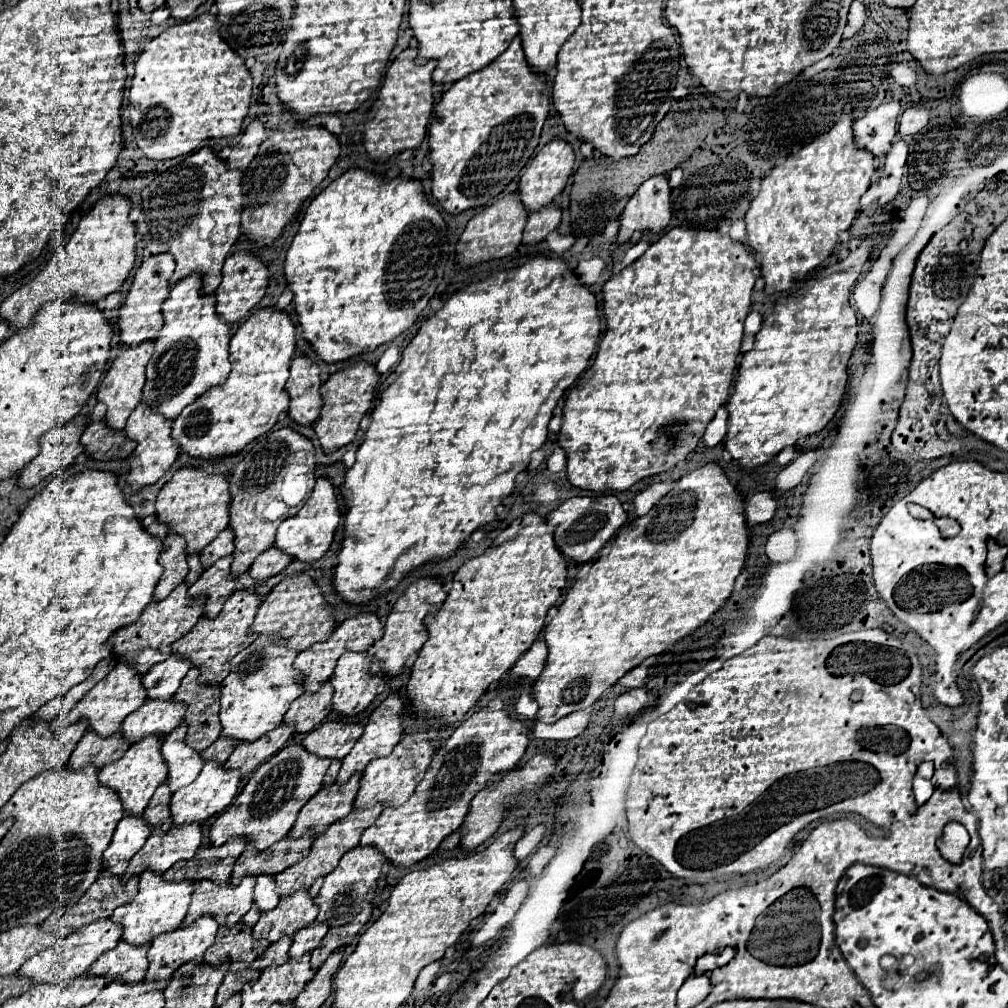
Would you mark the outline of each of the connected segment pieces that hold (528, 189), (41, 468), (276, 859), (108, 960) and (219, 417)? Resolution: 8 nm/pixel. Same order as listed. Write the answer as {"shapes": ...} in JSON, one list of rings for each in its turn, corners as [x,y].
{"shapes":[[[[552,140],[550,144],[546,144],[536,158],[530,160],[524,176],[520,178],[520,188],[518,188],[518,196],[522,206],[526,208],[526,212],[538,212],[542,208],[546,208],[548,204],[552,204],[552,200],[564,190],[568,176],[572,172],[574,166],[574,152],[570,148],[570,144],[566,144],[564,140]]],[[[76,420],[68,422],[62,428],[56,428],[40,438],[40,454],[20,472],[20,488],[32,488],[44,478],[54,474],[60,468],[66,468],[82,452],[80,446],[82,428],[76,426]]],[[[286,836],[274,846],[270,846],[270,850],[264,850],[264,852],[258,852],[252,846],[246,846],[244,854],[234,864],[230,880],[240,882],[240,878],[244,878],[246,874],[254,874],[254,876],[280,874],[288,866],[294,866],[296,862],[300,862],[300,858],[306,858],[310,852],[310,846],[312,846],[310,836],[304,836],[298,840]]],[[[120,940],[116,948],[108,950],[92,964],[88,976],[102,976],[106,982],[140,982],[148,968],[148,948],[150,946],[130,946]]],[[[276,308],[256,310],[230,340],[232,372],[228,380],[222,386],[210,388],[196,402],[186,406],[182,414],[174,420],[172,438],[178,444],[180,452],[186,452],[192,458],[200,458],[200,460],[216,460],[242,452],[252,440],[266,434],[278,422],[278,416],[288,410],[290,398],[288,392],[284,390],[284,384],[288,380],[292,356],[294,356],[294,324],[290,316]]]]}

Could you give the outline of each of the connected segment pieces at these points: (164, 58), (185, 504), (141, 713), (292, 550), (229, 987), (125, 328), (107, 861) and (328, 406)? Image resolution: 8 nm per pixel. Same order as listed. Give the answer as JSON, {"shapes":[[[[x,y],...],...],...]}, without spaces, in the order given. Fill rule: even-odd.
{"shapes":[[[[202,14],[190,22],[178,22],[166,28],[158,38],[146,44],[146,50],[136,60],[136,74],[128,94],[128,112],[132,134],[138,148],[150,160],[172,160],[186,156],[198,148],[202,140],[234,138],[242,130],[252,96],[252,78],[244,60],[220,38],[216,16]]],[[[180,468],[156,496],[156,520],[166,524],[172,534],[186,538],[186,554],[198,554],[224,528],[228,528],[228,476],[208,476],[198,468]]],[[[146,700],[136,712],[122,722],[122,738],[128,744],[136,744],[146,736],[166,736],[184,718],[186,706],[182,702]]],[[[318,478],[316,486],[314,486],[308,502],[302,506],[302,510],[296,516],[286,518],[282,522],[282,526],[278,528],[274,546],[278,550],[282,550],[284,554],[290,554],[292,558],[300,560],[300,562],[312,564],[312,562],[320,560],[324,556],[324,552],[330,548],[338,522],[340,522],[340,510],[338,510],[332,482],[328,478]]],[[[250,968],[240,970],[240,972],[228,970],[226,978],[224,978],[224,982],[222,982],[222,986],[220,986],[218,994],[216,994],[216,1006],[222,1006],[232,994],[238,994],[246,982],[256,982],[258,976],[260,976],[260,972],[254,972]]],[[[158,254],[150,256],[142,266],[138,268],[134,282],[126,294],[126,300],[120,306],[118,316],[118,328],[120,328],[120,344],[126,346],[138,346],[138,342],[154,340],[158,330],[162,328],[162,304],[170,294],[168,278],[174,272],[174,258],[170,254]]],[[[124,816],[118,824],[110,846],[102,854],[102,868],[114,876],[122,876],[128,868],[130,858],[144,846],[150,830],[142,816]]],[[[358,362],[342,372],[332,374],[322,386],[320,386],[320,394],[322,394],[322,410],[318,420],[314,422],[314,432],[320,440],[320,446],[326,454],[336,452],[338,448],[350,444],[358,432],[358,424],[362,420],[362,416],[372,408],[372,400],[374,400],[374,392],[378,386],[380,374],[376,372],[376,368],[368,362]]]]}

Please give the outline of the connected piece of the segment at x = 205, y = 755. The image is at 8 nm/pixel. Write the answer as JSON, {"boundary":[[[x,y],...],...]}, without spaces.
{"boundary":[[[218,738],[208,750],[202,752],[202,760],[208,762],[208,760],[214,760],[214,762],[220,762],[224,764],[228,760],[228,756],[232,754],[234,750],[234,742],[230,742],[230,738]]]}

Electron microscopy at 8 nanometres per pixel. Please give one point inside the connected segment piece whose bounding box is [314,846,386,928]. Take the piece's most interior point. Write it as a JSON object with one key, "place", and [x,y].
{"place":[342,896]}

